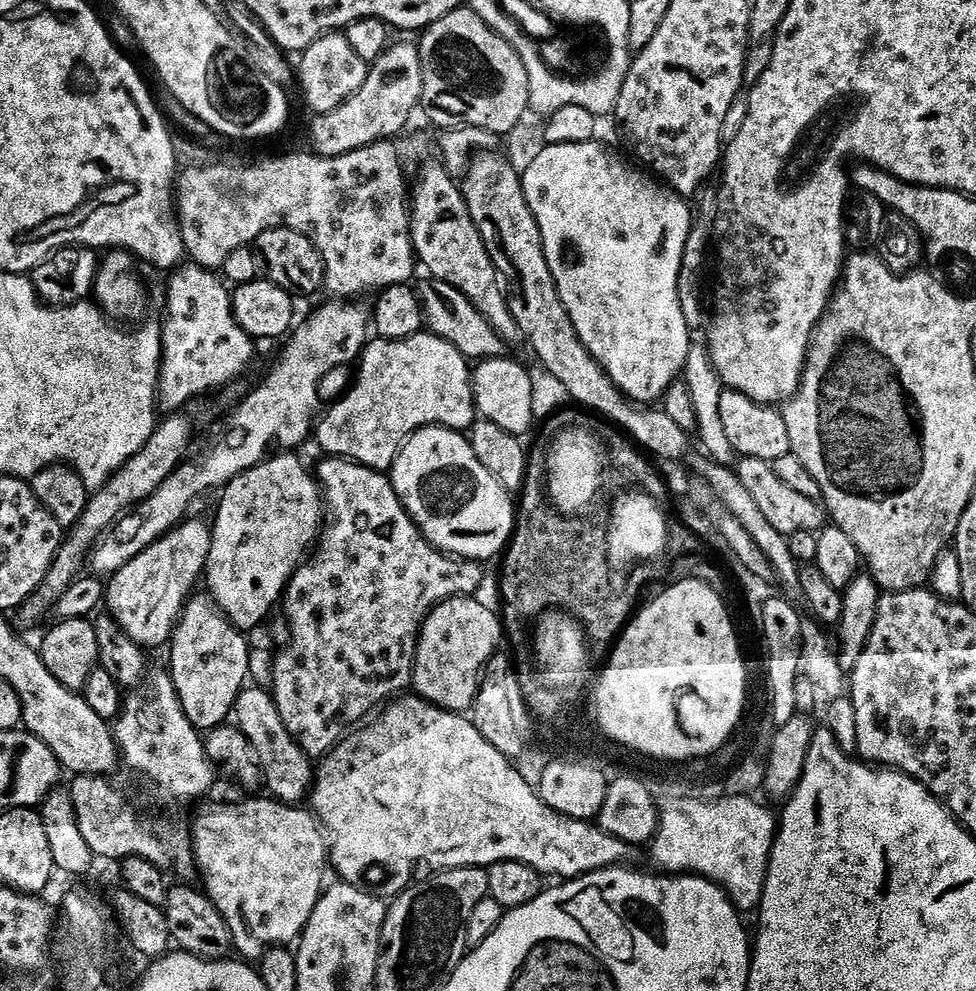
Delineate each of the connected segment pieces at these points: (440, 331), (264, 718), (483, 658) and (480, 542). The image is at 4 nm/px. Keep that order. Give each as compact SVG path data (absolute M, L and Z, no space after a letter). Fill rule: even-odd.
M429 279L429 284L418 288L420 301L423 304L427 331L433 336L450 342L469 361L493 360L504 356L506 343L499 336L498 330L468 300L466 294L452 285L437 279Z
M246 686L238 694L234 709L235 723L257 750L258 768L262 773L263 787L268 787L267 791L285 804L299 805L300 799L303 796L305 799L309 795L314 783L314 764L308 761L311 760L309 753L301 748L300 742L287 732L286 725L282 722L282 714L278 714L276 699L272 697L271 691L267 687L252 687Z
M456 597L436 605L418 637L413 689L421 699L448 712L463 713L471 709L483 670L504 638L503 621L497 611L476 599Z
M429 426L411 433L392 463L390 479L402 506L433 548L477 562L496 555L497 559L508 548L516 527L517 505L498 478L478 462L471 439L463 431Z

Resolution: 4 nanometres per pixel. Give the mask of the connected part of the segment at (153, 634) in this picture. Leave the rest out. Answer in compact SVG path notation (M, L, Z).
M194 517L185 519L164 536L131 558L120 570L113 573L106 584L106 608L124 634L128 635L141 648L156 648L171 641L172 631L179 623L184 606L195 591L196 582L205 573L208 554L211 550L212 528L208 522Z

